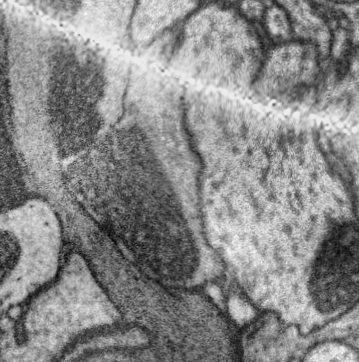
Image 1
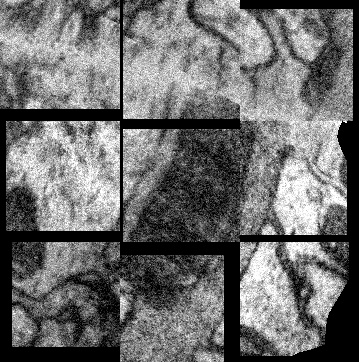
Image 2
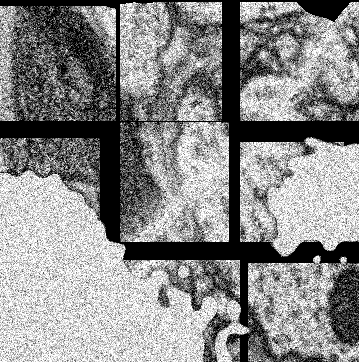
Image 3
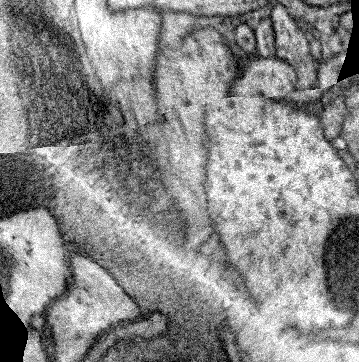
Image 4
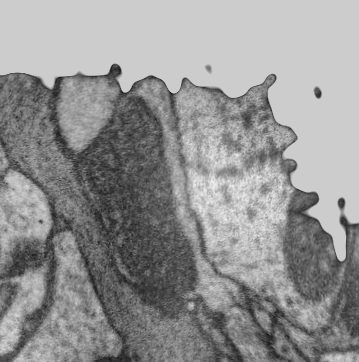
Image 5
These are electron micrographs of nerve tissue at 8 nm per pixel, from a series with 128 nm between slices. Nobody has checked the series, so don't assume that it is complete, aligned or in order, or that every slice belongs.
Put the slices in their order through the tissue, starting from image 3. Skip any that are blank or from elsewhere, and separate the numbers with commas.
3, 4, 1, 2, 5

